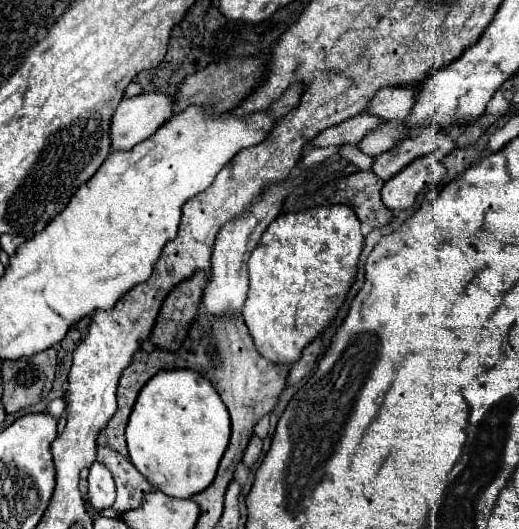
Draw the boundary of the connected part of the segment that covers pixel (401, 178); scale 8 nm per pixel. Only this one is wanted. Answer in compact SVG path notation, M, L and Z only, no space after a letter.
M435 153L417 157L405 169L401 169L397 175L385 181L381 189L383 203L393 211L403 211L411 207L419 191L431 183L439 183L445 171L447 169L443 167L441 158Z

